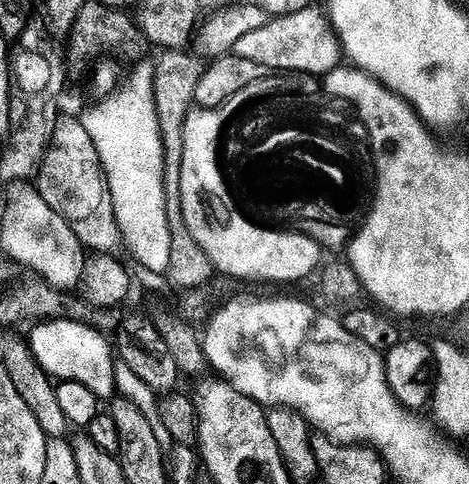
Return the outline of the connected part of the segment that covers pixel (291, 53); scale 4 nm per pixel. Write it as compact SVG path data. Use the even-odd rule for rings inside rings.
M292 18L287 22L266 22L261 29L238 40L235 55L250 58L250 62L258 62L258 66L266 66L276 74L307 74L312 78L320 78L341 67L342 49L331 27L323 19L300 19L304 18Z

